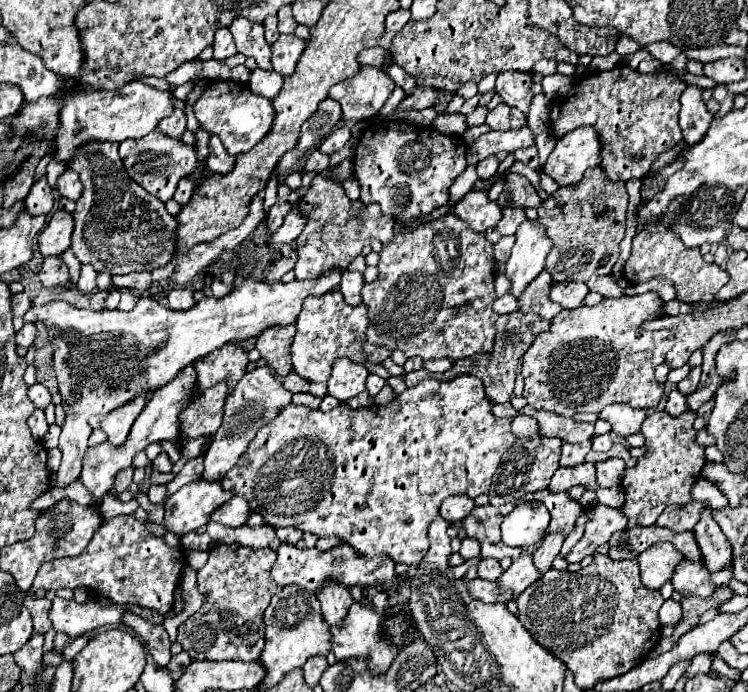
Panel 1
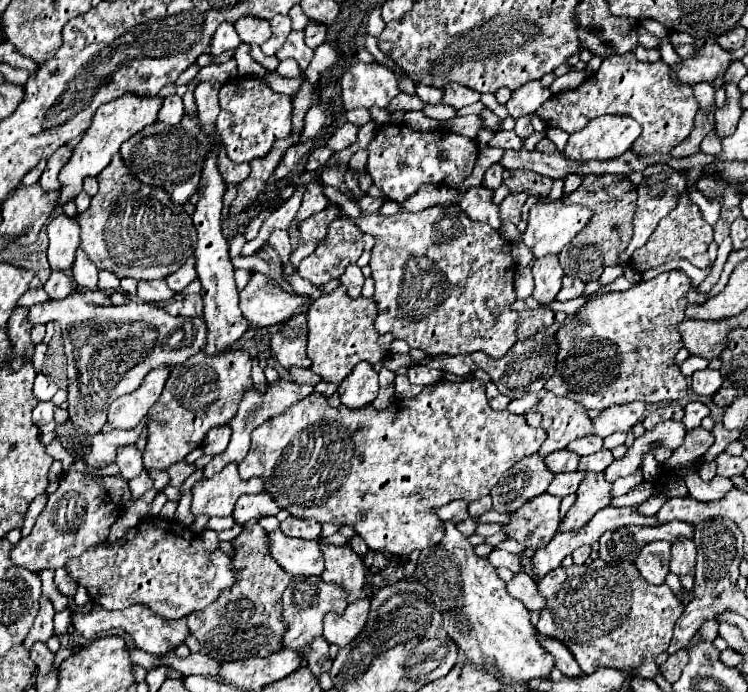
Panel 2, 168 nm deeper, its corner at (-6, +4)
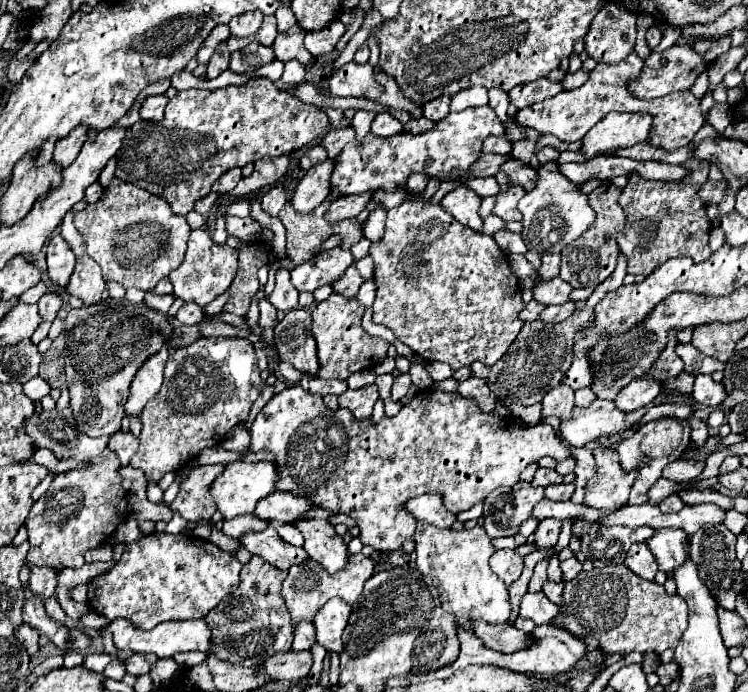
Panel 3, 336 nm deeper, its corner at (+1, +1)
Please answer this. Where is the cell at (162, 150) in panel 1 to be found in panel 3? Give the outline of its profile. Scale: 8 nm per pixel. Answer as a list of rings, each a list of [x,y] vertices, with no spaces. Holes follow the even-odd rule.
[[[252,78],[246,86],[226,86],[218,90],[184,90],[178,92],[166,106],[162,122],[138,120],[128,128],[122,148],[116,154],[116,176],[124,182],[140,186],[164,198],[174,214],[186,216],[194,202],[210,192],[210,186],[230,168],[256,162],[260,158],[274,158],[298,150],[328,130],[330,122],[324,110],[308,106],[284,90],[278,90],[272,80]]]

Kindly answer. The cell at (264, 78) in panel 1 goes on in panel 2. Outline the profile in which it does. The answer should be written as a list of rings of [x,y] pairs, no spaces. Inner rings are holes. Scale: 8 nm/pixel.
[[[285,59],[285,61],[279,63],[277,73],[279,73],[281,77],[299,77],[299,75],[301,75],[301,69],[299,69],[299,65],[297,65],[295,59]]]

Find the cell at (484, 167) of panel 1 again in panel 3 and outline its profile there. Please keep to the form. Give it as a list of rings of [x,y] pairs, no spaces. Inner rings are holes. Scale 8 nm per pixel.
[[[470,178],[470,180],[466,180],[466,186],[472,188],[482,198],[496,196],[500,192],[500,188],[498,188],[494,178]]]

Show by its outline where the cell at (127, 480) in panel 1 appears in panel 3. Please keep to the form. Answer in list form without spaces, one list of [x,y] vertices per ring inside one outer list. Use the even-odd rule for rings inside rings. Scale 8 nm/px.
[[[116,432],[114,436],[110,436],[108,448],[116,452],[122,466],[128,466],[132,454],[138,450],[138,438],[134,438],[132,432]]]

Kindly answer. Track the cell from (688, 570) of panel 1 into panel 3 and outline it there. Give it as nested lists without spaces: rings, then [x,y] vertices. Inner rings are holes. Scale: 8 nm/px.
[[[674,528],[656,530],[652,538],[648,538],[648,546],[656,556],[662,572],[674,572],[688,558],[688,534]]]

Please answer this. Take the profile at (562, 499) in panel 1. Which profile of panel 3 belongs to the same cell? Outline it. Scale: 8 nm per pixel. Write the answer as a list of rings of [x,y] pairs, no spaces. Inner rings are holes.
[[[544,518],[540,520],[536,532],[534,532],[534,544],[540,548],[546,548],[546,546],[556,546],[556,540],[558,540],[558,534],[560,534],[560,526],[562,522],[556,520],[556,518]]]

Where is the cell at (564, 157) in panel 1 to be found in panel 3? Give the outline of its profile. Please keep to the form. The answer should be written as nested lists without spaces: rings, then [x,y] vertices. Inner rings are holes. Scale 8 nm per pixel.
[[[608,112],[592,130],[582,138],[580,152],[590,160],[598,154],[612,152],[618,148],[632,148],[644,142],[652,124],[648,114]]]

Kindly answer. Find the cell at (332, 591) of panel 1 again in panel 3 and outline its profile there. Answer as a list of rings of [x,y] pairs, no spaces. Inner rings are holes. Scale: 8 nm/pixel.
[[[308,520],[296,522],[304,534],[304,550],[314,558],[328,574],[334,574],[348,566],[348,546],[334,532],[328,520]]]

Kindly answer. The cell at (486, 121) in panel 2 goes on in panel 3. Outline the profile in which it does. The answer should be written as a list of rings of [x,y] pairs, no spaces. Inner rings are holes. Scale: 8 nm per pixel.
[[[490,106],[452,112],[432,130],[416,136],[408,132],[400,132],[390,138],[366,134],[362,140],[354,140],[342,150],[342,154],[336,158],[336,168],[332,172],[330,182],[334,190],[340,190],[340,194],[362,194],[366,190],[402,190],[410,174],[416,172],[438,176],[452,174],[456,170],[468,170],[470,164],[476,162],[484,138],[502,134],[504,124],[498,120]]]

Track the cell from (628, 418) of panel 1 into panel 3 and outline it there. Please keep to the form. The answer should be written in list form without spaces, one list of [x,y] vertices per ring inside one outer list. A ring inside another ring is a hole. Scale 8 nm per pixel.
[[[594,400],[588,408],[574,408],[574,416],[568,422],[560,424],[562,436],[576,448],[582,448],[586,442],[610,438],[624,428],[626,412],[618,410],[612,400]]]

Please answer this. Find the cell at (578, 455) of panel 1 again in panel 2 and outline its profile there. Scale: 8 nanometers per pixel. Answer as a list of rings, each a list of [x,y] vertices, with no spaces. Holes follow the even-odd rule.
[[[561,449],[561,451],[555,451],[555,453],[547,455],[545,465],[555,475],[563,473],[563,471],[575,471],[577,465],[579,465],[579,455],[575,455],[569,449]]]

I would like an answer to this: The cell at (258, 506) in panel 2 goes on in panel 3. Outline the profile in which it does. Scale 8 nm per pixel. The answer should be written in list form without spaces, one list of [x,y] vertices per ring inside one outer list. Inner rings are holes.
[[[274,492],[262,498],[262,502],[258,502],[252,514],[262,520],[286,524],[306,510],[310,510],[310,502],[306,498],[296,498],[290,492]]]

